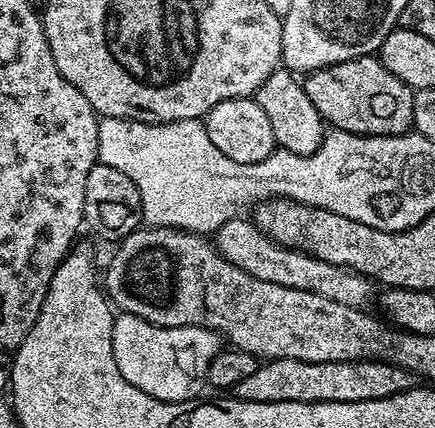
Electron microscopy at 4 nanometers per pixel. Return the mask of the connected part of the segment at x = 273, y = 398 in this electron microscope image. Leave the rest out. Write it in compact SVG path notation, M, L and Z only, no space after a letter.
M269 359L249 377L229 388L230 394L241 401L254 403L360 403L412 391L417 377L411 371L392 363L374 359L358 359L344 363L310 363L292 359Z

